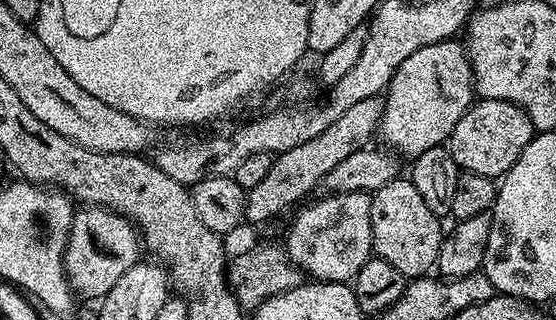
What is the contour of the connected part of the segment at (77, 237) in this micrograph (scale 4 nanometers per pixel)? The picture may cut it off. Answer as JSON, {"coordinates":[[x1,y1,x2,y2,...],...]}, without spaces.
{"coordinates":[[84,206,76,210,75,220,69,233,69,241,63,258,63,268,67,270,67,282,71,284,72,292,76,296,84,295,87,299,102,300,103,296,117,285,117,280,122,277,134,263,140,262,141,235,134,223,124,215,109,210,108,207]]}

